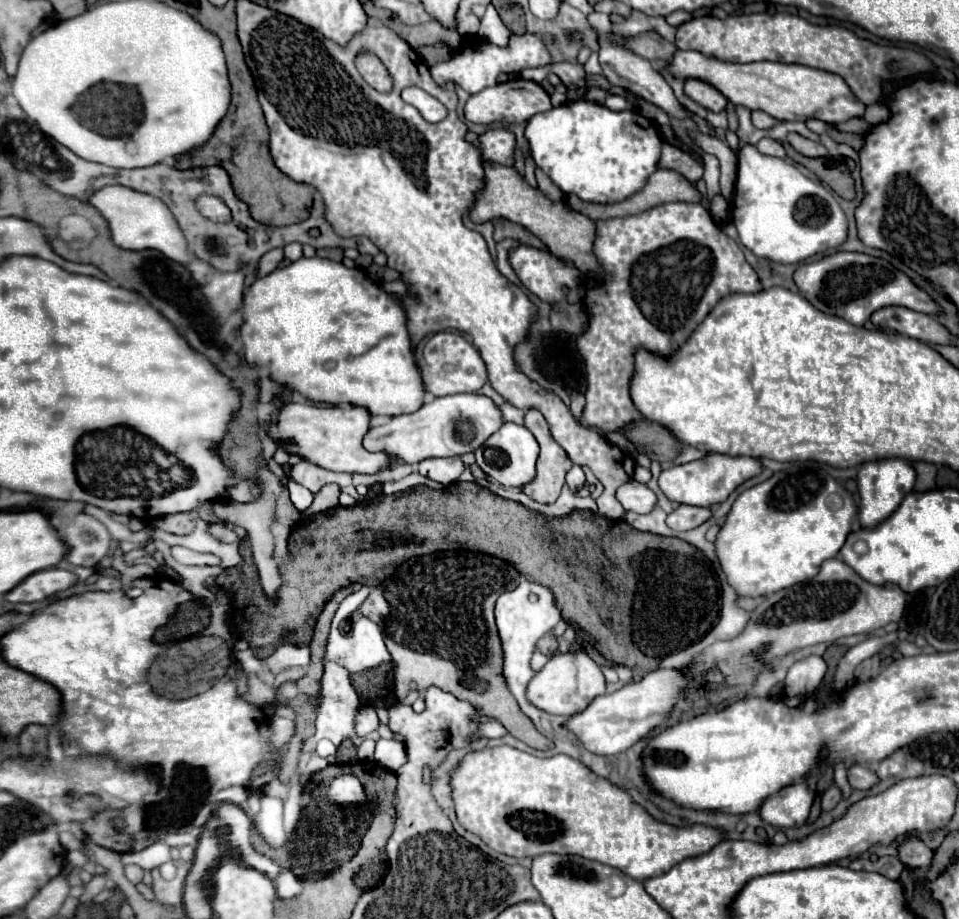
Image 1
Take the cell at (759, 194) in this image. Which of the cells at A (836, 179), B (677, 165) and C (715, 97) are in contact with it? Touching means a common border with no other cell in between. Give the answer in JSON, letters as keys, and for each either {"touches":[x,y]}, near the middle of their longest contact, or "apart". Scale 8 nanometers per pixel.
{"A":{"touches":[828,188]},"B":"apart","C":"apart"}

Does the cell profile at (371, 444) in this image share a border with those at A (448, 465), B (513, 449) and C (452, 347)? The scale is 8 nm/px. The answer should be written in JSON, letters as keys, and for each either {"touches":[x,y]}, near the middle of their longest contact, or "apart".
{"A":{"touches":[436,457]},"B":{"touches":[493,432]},"C":{"touches":[453,394]}}

